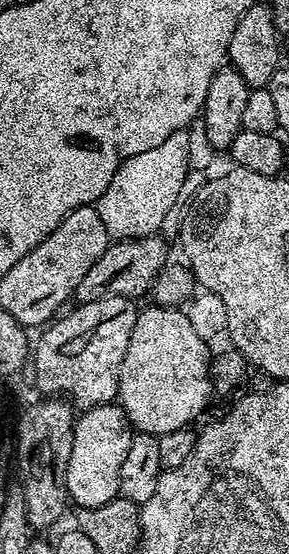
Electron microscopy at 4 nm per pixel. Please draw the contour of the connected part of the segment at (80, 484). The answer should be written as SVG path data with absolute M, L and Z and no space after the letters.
M118 402L85 409L75 419L72 454L68 458L66 471L66 489L70 500L76 502L78 508L95 508L119 499L120 466L124 466L124 457L135 435L126 411Z

